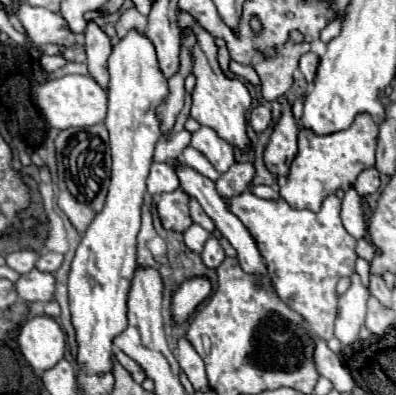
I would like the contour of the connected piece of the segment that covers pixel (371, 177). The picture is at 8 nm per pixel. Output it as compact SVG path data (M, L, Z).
M366 168L366 170L362 170L360 172L360 176L358 176L358 180L356 180L356 184L354 184L354 188L356 188L356 192L360 194L360 196L366 196L366 194L372 194L372 192L376 192L378 188L380 188L380 172L376 170L376 168Z

